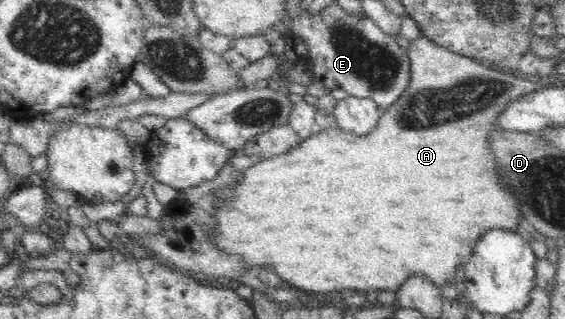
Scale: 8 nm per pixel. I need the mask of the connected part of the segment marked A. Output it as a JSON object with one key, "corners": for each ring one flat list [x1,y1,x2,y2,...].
{"corners":[[421,36,410,40,408,48,409,60,411,60,411,81,405,93,382,113,382,116,367,135,358,136,353,133,345,133,339,127,320,130,299,142,293,149,285,153,274,155,262,161,254,163,242,172,242,178,237,180,232,191,219,190,220,198,214,196,212,201,212,215,216,216,216,238,214,244,221,251,228,251,234,255,240,255,247,269,256,272,261,267,272,267,272,270,284,283,292,288,299,289,302,293,316,295,317,293,341,293,347,289,360,289,365,292,369,289,397,291,405,280,413,274,421,274,431,280,438,288,443,287,448,281,454,282,457,265,464,265,471,257,473,246,478,237,481,237,489,229,504,229,516,231,517,223,521,221,520,211,517,207,517,197,509,189,505,189,499,183,500,175,496,168,495,156,488,146,488,135,493,130,501,130,497,124,501,112,505,106,520,95,531,93,537,88,544,88,547,83,531,83,525,79,517,79,513,75,505,75,503,71,489,68,481,62,476,62,470,57,453,53,443,49,428,37]]}

